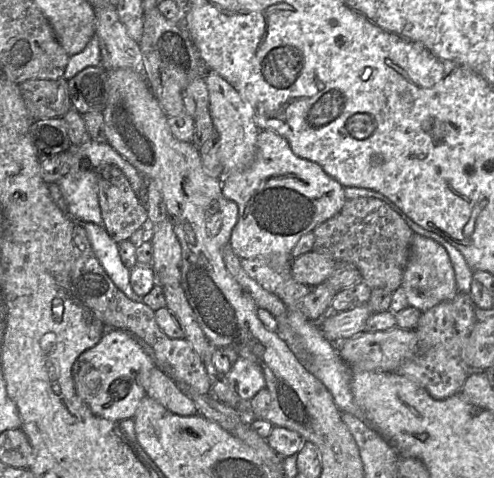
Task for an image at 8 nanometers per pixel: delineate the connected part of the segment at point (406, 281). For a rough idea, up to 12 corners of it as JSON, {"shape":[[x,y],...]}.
{"shape":[[414,233],[400,286],[421,312],[458,289],[447,251]]}

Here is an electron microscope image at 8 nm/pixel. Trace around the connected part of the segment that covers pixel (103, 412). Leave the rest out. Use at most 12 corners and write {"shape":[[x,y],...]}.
{"shape":[[109,328],[77,357],[77,395],[94,415],[134,417],[156,366]]}

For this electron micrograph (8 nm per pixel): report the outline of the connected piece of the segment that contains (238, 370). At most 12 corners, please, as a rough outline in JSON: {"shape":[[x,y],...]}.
{"shape":[[238,357],[226,376],[251,400],[266,387],[261,367]]}

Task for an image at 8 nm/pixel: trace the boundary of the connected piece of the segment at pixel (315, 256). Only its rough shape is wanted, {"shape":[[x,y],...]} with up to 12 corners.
{"shape":[[310,251],[291,260],[293,278],[308,287],[324,282],[338,262]]}

